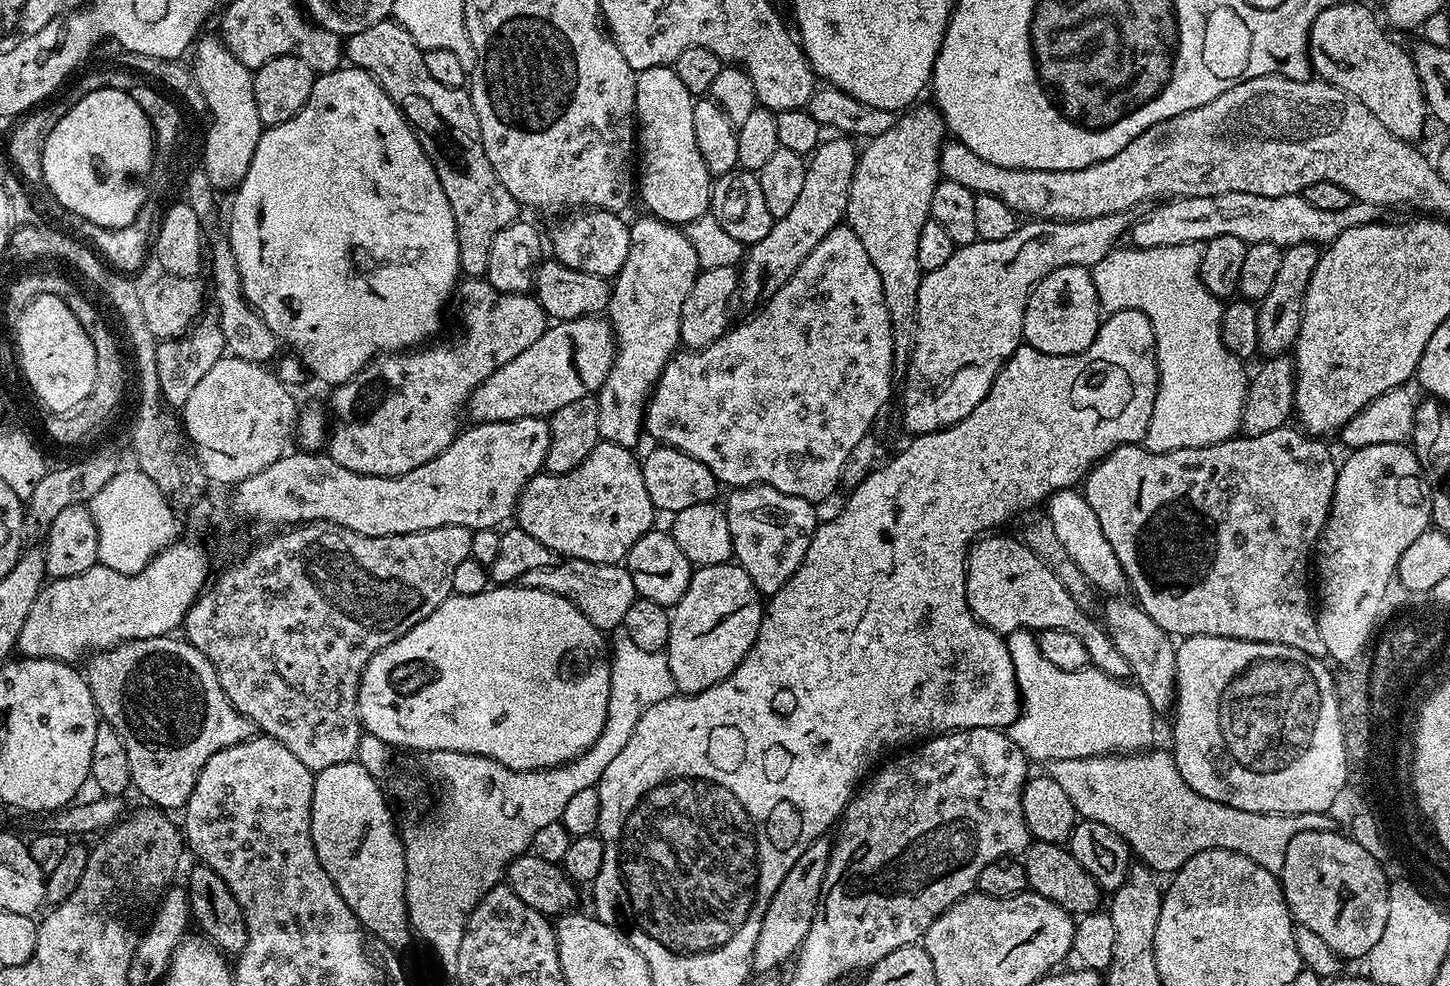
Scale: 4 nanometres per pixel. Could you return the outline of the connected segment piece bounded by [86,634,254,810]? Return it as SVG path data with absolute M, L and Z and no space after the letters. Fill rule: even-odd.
M169 634L158 638L127 640L124 644L97 651L87 661L89 664L86 667L86 679L97 713L103 723L118 730L118 738L122 738L122 746L126 746L132 788L140 791L148 799L145 801L149 805L161 810L183 809L194 790L194 782L198 782L202 766L206 766L206 762L210 762L218 750L251 740L254 735L250 718L241 714L226 698L212 663L193 644L176 638Z

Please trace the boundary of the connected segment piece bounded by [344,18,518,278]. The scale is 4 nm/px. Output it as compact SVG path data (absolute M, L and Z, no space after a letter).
M391 18L347 37L344 56L351 67L366 70L378 81L416 131L454 214L460 271L468 278L483 277L490 262L490 242L494 242L498 230L517 220L518 205L510 190L498 182L498 174L494 174L494 166L486 158L471 91L434 82L426 70L424 52L404 27Z

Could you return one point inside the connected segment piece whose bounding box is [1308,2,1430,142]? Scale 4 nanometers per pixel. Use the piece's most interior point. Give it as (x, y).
(1348, 48)

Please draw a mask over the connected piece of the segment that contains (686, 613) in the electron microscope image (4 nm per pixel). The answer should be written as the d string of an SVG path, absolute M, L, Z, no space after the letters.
M729 562L696 568L690 578L690 586L686 586L686 594L682 594L682 598L670 612L672 621L666 655L676 692L686 696L697 696L702 690L710 690L710 686L730 678L730 674L734 674L742 658L746 658L750 646L754 646L765 611L766 604L762 599L762 593L754 586L750 574L746 574L746 570L742 570L740 564Z

